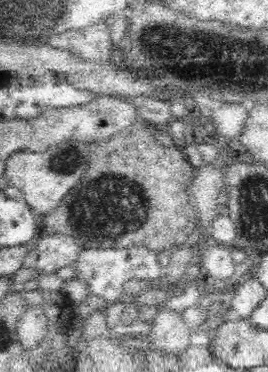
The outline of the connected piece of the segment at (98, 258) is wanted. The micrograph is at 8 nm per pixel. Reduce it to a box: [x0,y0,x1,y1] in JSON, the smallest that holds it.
[76,244,165,301]

